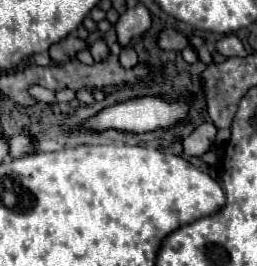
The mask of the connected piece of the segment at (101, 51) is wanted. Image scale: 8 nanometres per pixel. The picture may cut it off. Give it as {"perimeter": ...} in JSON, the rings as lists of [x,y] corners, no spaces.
{"perimeter":[[[103,39],[95,41],[95,43],[89,47],[89,51],[91,51],[91,55],[93,55],[95,61],[103,61],[103,59],[109,55],[109,49],[107,49],[107,45],[105,45]]]}

